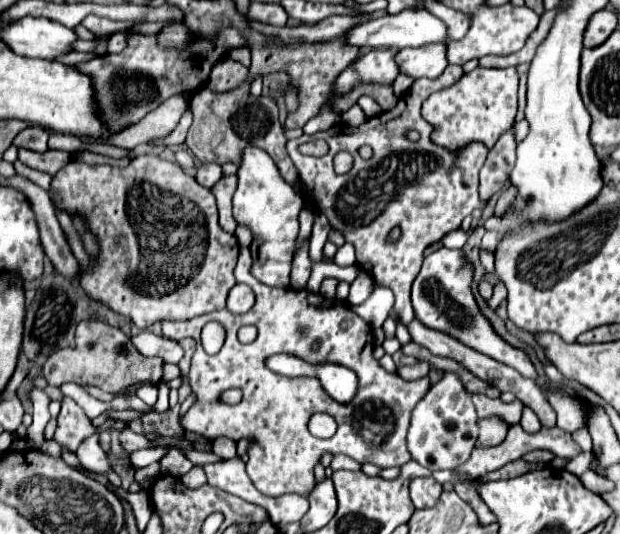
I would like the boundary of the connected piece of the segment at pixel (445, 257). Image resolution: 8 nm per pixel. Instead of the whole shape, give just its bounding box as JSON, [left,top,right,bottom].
[411,247,539,379]

